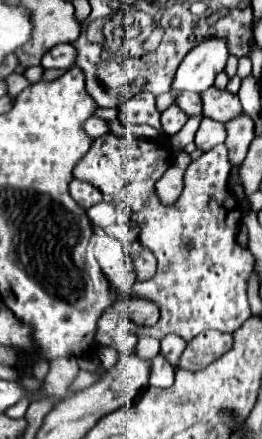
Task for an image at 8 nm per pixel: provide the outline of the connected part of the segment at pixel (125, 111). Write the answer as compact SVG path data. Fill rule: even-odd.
M137 93L133 95L127 103L123 103L119 107L119 119L123 121L123 125L139 125L139 123L145 123L145 125L151 125L159 131L159 137L165 137L163 129L161 129L161 121L159 121L159 111L157 111L157 105L155 105L155 95L151 93Z

